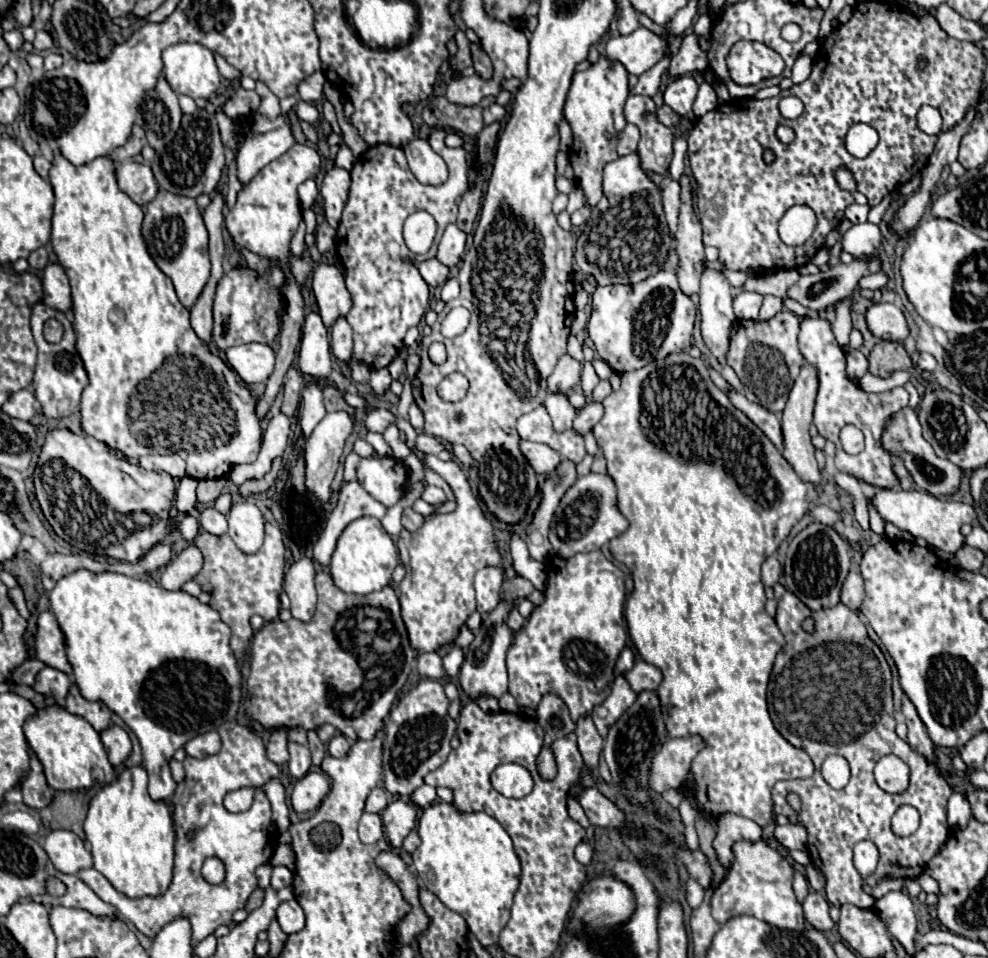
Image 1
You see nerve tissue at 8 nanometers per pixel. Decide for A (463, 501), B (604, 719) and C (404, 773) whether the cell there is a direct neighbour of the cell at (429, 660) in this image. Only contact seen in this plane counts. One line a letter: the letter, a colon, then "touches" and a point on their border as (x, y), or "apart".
A: touches (426, 652)
B: apart
C: touches (430, 678)

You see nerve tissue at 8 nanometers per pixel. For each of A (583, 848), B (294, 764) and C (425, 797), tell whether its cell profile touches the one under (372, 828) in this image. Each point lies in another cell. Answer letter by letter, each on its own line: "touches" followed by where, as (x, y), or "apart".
A: apart
B: apart
C: apart

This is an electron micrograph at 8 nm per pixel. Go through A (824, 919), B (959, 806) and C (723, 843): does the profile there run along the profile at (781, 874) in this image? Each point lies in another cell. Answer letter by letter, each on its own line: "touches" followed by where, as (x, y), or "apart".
A: touches (803, 913)
B: apart
C: touches (736, 841)

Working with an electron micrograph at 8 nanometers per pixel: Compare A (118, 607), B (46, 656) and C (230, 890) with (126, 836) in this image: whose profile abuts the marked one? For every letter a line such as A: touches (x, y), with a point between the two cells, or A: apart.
A: touches (147, 786)
B: apart
C: touches (172, 867)

